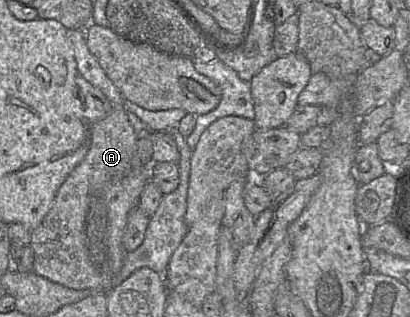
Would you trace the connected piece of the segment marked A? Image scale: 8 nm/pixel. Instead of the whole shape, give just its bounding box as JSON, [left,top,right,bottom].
[29,30,157,291]

